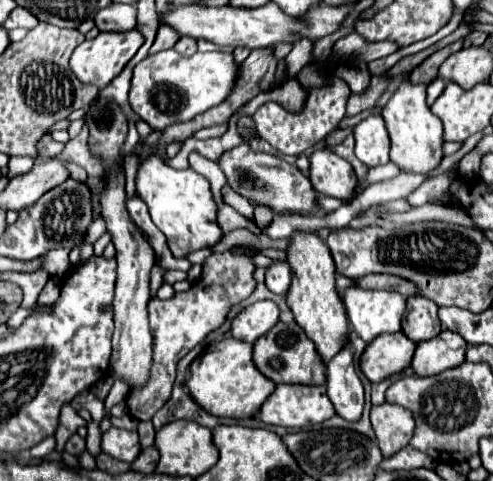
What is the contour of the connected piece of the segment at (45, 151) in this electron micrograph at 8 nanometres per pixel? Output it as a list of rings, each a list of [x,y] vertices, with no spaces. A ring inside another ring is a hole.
[[[45,134],[45,136],[39,140],[39,154],[41,154],[41,156],[55,158],[63,148],[65,148],[65,144],[63,144],[63,142],[55,142],[49,134]]]

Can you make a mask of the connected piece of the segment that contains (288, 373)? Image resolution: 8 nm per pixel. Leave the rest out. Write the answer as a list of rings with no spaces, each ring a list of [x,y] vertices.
[[[277,322],[265,336],[253,344],[253,362],[255,366],[275,384],[325,384],[325,362],[321,360],[315,344],[305,336],[305,330],[299,324]]]

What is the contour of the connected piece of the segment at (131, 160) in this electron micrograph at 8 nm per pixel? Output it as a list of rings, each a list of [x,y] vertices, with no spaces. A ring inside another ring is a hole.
[[[130,153],[124,157],[124,172],[126,178],[125,191],[128,198],[136,196],[135,178],[139,163],[140,159],[137,154]]]

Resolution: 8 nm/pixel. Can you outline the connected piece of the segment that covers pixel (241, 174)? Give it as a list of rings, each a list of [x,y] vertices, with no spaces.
[[[239,144],[223,152],[217,160],[223,170],[227,184],[253,204],[265,204],[277,214],[301,214],[301,216],[321,216],[315,204],[315,190],[311,188],[309,178],[293,164],[279,160],[277,156],[265,152],[253,152],[249,144]]]

